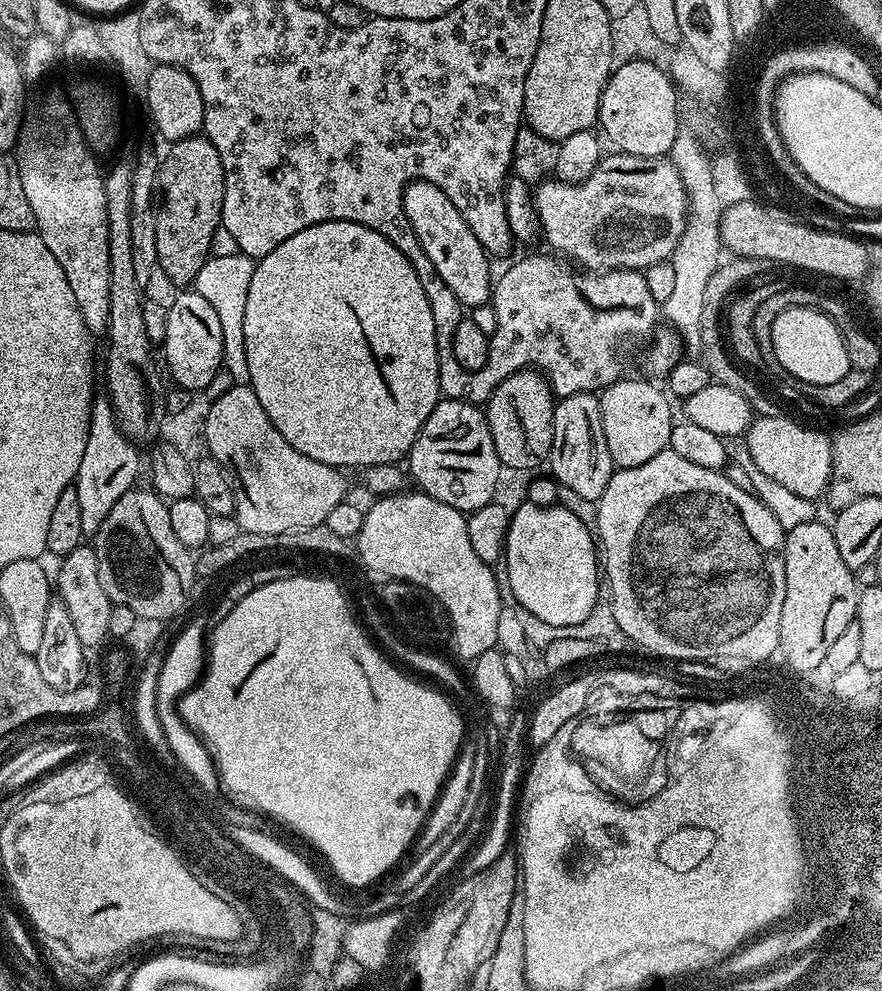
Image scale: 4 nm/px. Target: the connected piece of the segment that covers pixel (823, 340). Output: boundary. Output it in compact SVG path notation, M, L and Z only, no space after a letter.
M788 308L778 313L771 329L773 353L792 380L826 386L850 371L848 355L838 326L813 308Z

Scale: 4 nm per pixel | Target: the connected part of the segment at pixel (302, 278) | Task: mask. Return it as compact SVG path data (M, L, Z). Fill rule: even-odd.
M322 222L306 230L298 230L294 238L286 238L270 254L255 261L254 278L250 278L250 290L246 294L246 314L242 314L242 338L246 338L246 366L250 366L250 387L258 394L262 410L266 410L270 422L278 426L278 434L302 450L306 458L314 458L333 468L363 470L375 464L395 464L403 461L412 451L414 442L434 406L442 399L438 382L438 346L434 334L434 314L430 314L430 302L426 302L426 290L410 262L382 234L362 226L358 222Z

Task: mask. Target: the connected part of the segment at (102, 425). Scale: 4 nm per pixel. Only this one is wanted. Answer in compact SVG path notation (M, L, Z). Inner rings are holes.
M106 398L93 399L86 438L86 454L82 454L82 463L78 466L78 474L74 481L85 537L95 537L106 514L114 510L114 502L118 502L122 494L131 492L137 487L136 475L142 472L142 456L140 460L136 452L139 452L137 445L125 438L116 424L112 403Z

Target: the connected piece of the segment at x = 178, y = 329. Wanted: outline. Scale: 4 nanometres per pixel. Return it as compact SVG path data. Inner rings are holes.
M184 290L173 304L167 305L166 338L162 345L164 360L172 371L171 383L187 392L200 394L210 385L211 379L224 362L222 354L222 322L214 306L195 290Z

